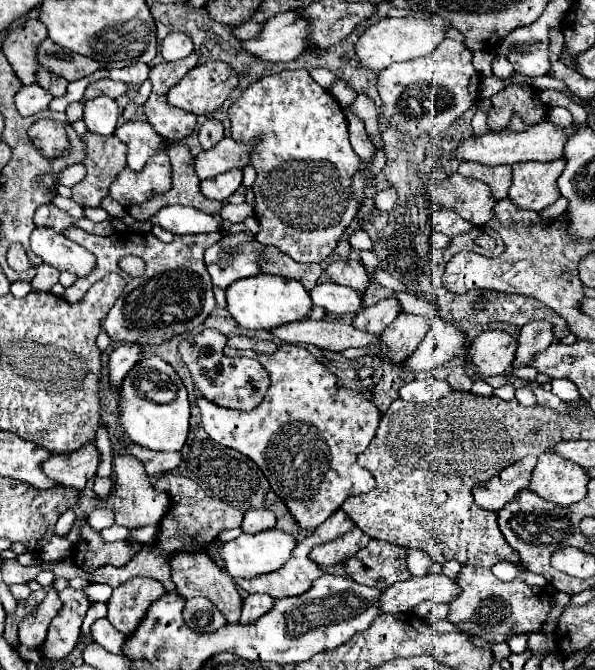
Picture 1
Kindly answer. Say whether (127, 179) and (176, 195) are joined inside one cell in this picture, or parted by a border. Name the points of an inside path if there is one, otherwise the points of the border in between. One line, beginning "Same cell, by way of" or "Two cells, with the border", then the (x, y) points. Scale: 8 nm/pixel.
Two cells, with the border (127, 209), (143, 205), (143, 203), (149, 202), (153, 197), (171, 190), (173, 169), (166, 152), (166, 146)

